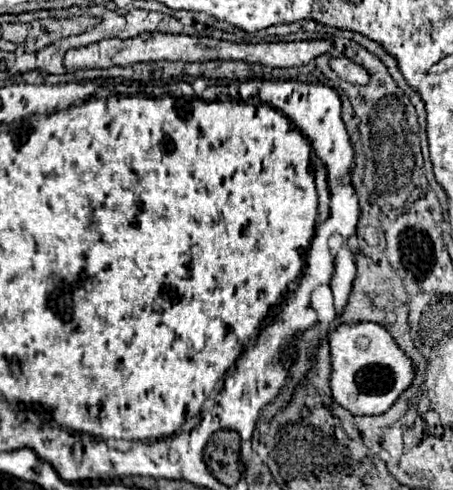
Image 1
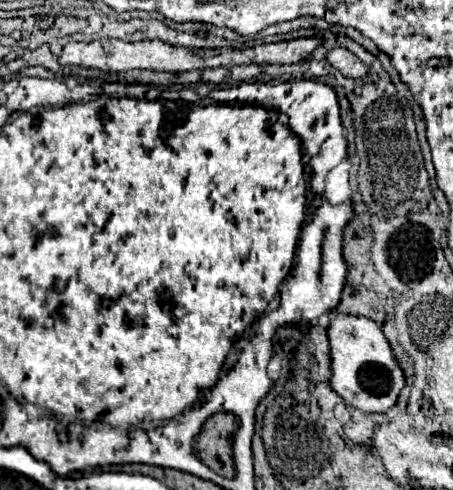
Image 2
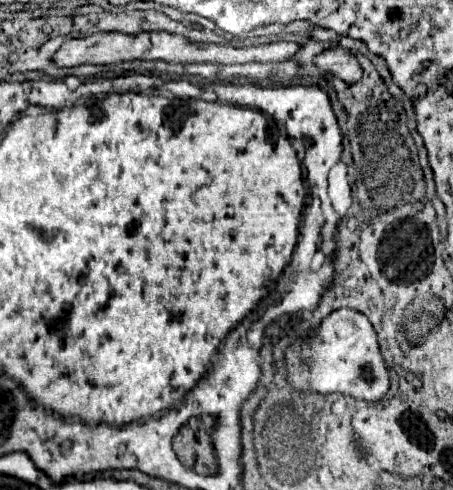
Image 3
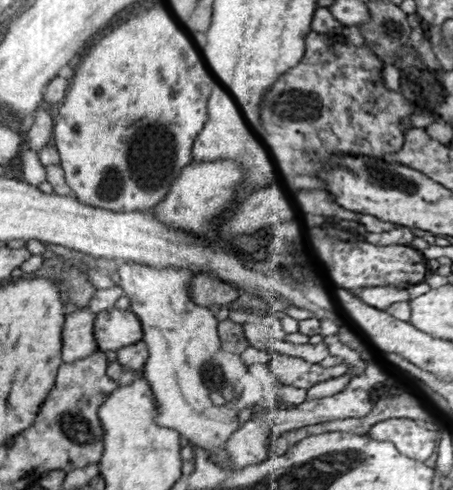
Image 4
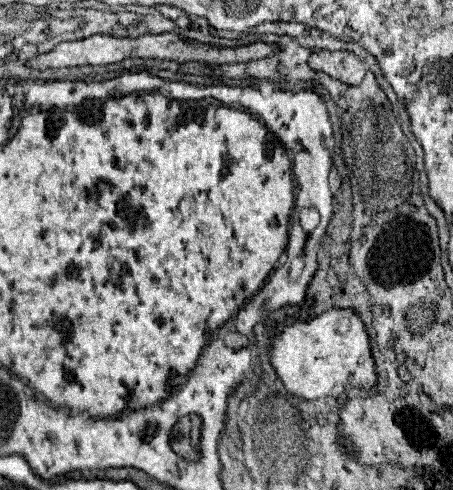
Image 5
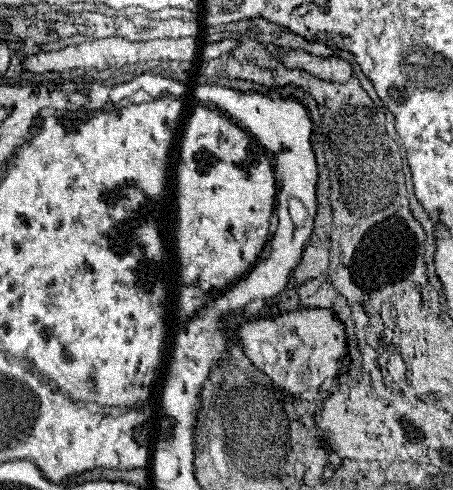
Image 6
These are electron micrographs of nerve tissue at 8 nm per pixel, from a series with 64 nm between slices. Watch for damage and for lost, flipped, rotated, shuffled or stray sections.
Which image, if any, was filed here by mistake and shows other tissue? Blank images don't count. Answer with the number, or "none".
4

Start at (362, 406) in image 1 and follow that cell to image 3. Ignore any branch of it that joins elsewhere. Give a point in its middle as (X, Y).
(343, 356)

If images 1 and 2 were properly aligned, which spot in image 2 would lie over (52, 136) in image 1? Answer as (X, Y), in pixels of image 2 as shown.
(58, 129)

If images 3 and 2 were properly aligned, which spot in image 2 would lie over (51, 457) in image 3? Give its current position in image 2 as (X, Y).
(47, 452)

